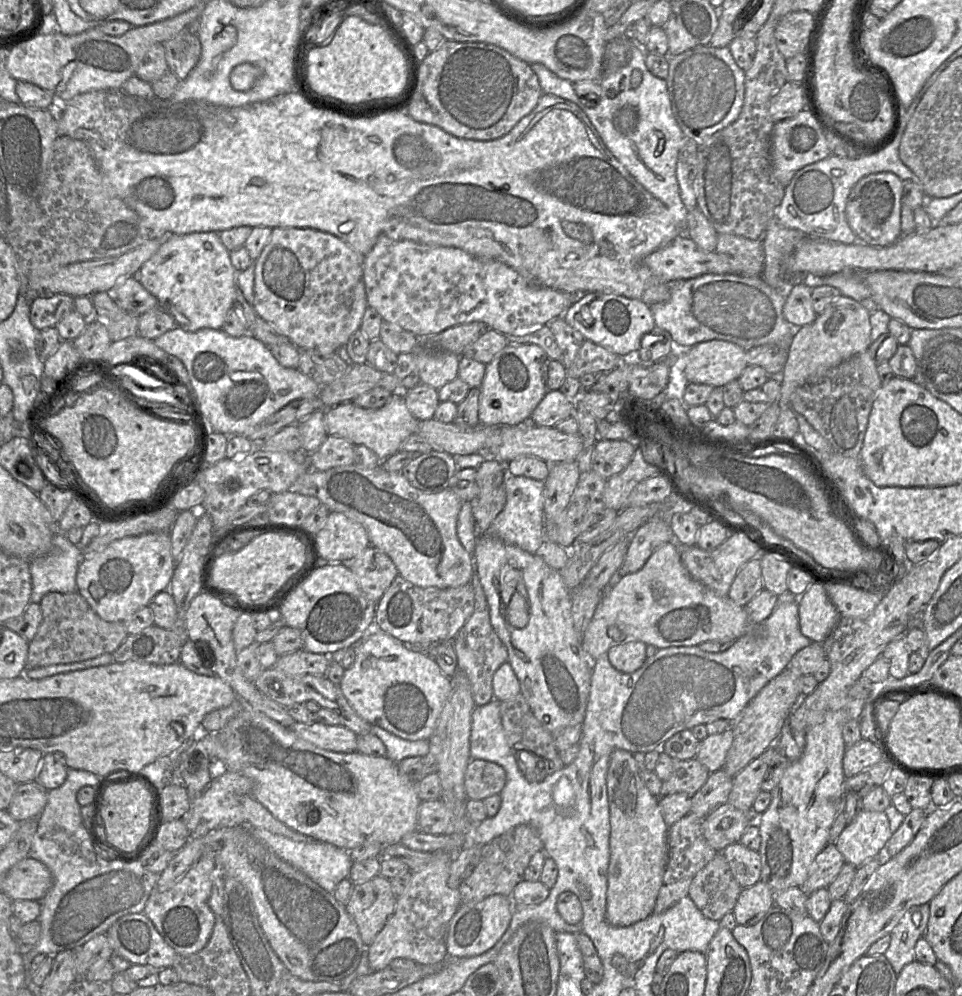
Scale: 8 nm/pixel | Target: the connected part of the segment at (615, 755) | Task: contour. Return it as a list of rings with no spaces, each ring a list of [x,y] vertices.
[[[621,749],[613,751],[606,775],[606,785],[610,814],[610,860],[605,917],[612,926],[626,927],[645,919],[653,912],[668,861],[669,827],[662,817],[659,798],[654,797],[646,788],[630,752]]]

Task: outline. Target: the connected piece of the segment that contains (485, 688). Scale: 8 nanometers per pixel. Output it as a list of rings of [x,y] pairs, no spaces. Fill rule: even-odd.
[[[474,573],[468,583],[474,592],[475,607],[471,616],[451,640],[457,657],[457,670],[464,672],[470,682],[476,706],[483,706],[493,699],[492,679],[497,668],[507,662],[507,649],[494,631],[489,608],[478,576]]]

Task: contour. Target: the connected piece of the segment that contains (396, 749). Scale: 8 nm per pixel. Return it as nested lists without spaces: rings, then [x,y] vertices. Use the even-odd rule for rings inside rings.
[[[370,725],[371,734],[377,736],[386,747],[388,759],[399,763],[409,757],[424,757],[429,753],[427,740],[409,741],[399,738],[376,725]]]

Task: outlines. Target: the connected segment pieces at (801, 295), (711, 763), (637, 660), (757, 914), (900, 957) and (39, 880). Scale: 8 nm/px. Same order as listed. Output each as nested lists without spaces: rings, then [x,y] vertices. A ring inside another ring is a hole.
[[[799,283],[786,293],[783,316],[795,328],[813,323],[818,316],[812,306],[811,292],[810,286]]]
[[[731,728],[720,734],[708,735],[700,741],[695,759],[704,765],[710,773],[720,770],[725,763],[732,742]]]
[[[636,640],[613,645],[607,653],[609,662],[619,672],[633,673],[644,664],[646,647],[644,642]]]
[[[762,881],[742,889],[732,911],[736,923],[749,927],[755,925],[774,905],[774,892]]]
[[[929,903],[912,906],[890,933],[891,941],[884,956],[898,975],[909,963],[916,960],[915,946],[924,936],[930,917]]]
[[[26,857],[8,871],[2,892],[11,900],[40,901],[51,886],[50,870],[39,860]]]

